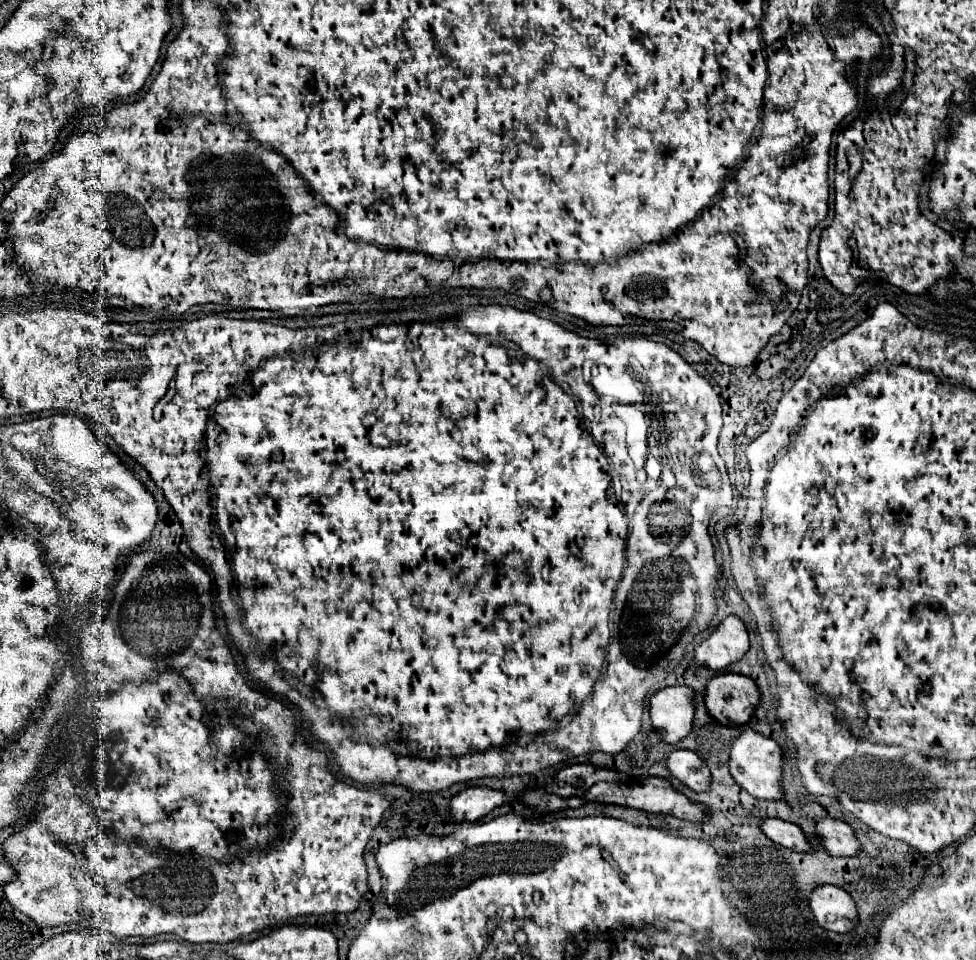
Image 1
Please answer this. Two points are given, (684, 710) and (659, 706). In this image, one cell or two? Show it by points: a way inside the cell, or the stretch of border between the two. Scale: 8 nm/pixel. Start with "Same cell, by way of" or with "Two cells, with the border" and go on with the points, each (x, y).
Same cell, by way of (672, 709)

